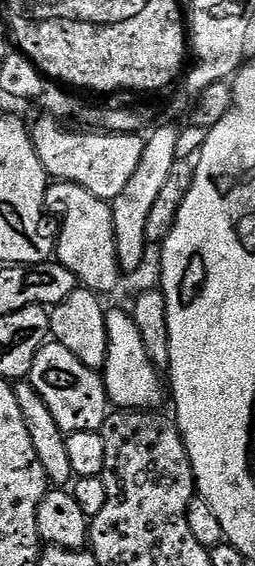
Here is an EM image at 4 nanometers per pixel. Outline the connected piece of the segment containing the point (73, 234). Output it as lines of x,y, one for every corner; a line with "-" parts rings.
70,181
50,184
45,199
49,203
58,201
65,208
61,234
58,232
55,237
56,260
67,267
67,271
74,273
84,288
92,289
98,295
111,292
123,278
121,259
117,255
112,204

